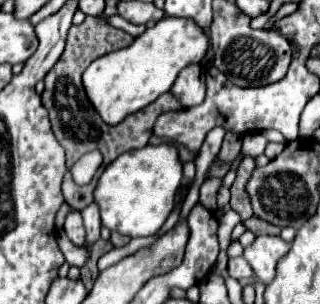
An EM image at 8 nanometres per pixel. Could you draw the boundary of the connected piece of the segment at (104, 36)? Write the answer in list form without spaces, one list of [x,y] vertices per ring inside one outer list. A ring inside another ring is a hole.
[[[86,16],[86,20],[80,26],[72,26],[68,32],[68,40],[66,40],[66,50],[60,56],[60,60],[54,64],[52,72],[48,72],[48,76],[44,78],[46,82],[46,90],[42,94],[42,104],[50,114],[50,124],[52,124],[52,132],[56,136],[56,140],[60,142],[60,146],[66,152],[66,166],[68,172],[64,174],[64,182],[62,182],[62,192],[64,192],[64,200],[68,204],[72,204],[72,208],[82,210],[86,208],[90,202],[94,202],[94,190],[98,184],[98,174],[104,172],[104,168],[114,162],[122,152],[134,150],[134,148],[144,148],[152,136],[152,128],[156,118],[162,112],[168,110],[182,110],[180,100],[174,94],[164,94],[160,96],[160,100],[156,100],[156,104],[150,104],[148,108],[144,108],[144,112],[134,112],[132,116],[128,116],[128,120],[124,120],[124,124],[118,124],[116,128],[108,128],[108,124],[100,122],[100,116],[96,116],[96,110],[92,108],[92,104],[88,104],[88,98],[84,96],[84,86],[82,86],[82,72],[90,66],[90,62],[94,62],[96,58],[120,50],[128,44],[132,44],[132,36],[124,30],[118,30],[98,18],[90,18]],[[92,150],[100,150],[104,156],[104,162],[100,166],[100,170],[96,172],[94,180],[88,186],[78,186],[72,180],[70,168],[74,166],[74,162],[84,156],[86,152]]]

